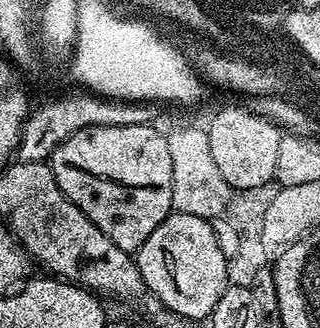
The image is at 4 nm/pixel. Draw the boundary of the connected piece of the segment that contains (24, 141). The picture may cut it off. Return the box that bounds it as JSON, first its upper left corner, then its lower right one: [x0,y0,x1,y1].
[17,91,160,162]

